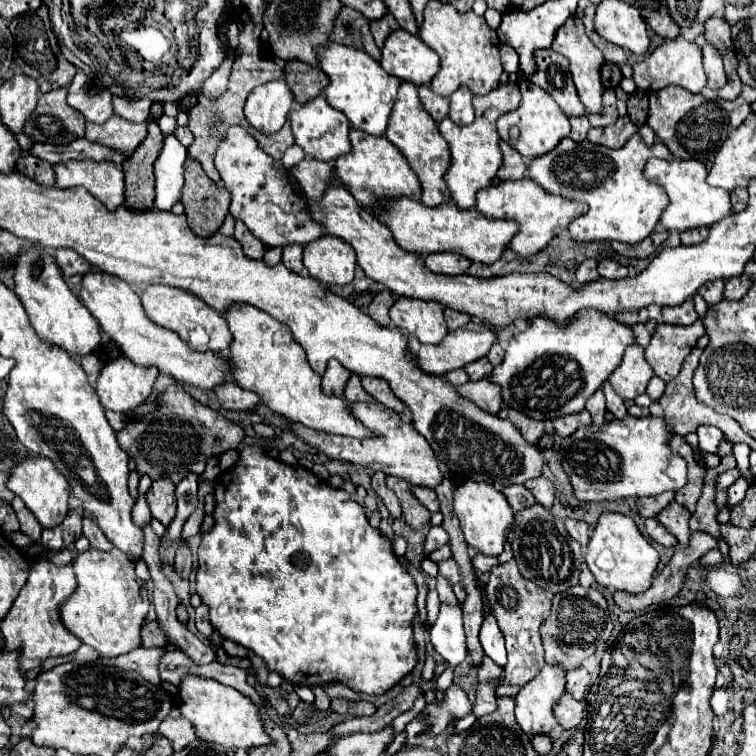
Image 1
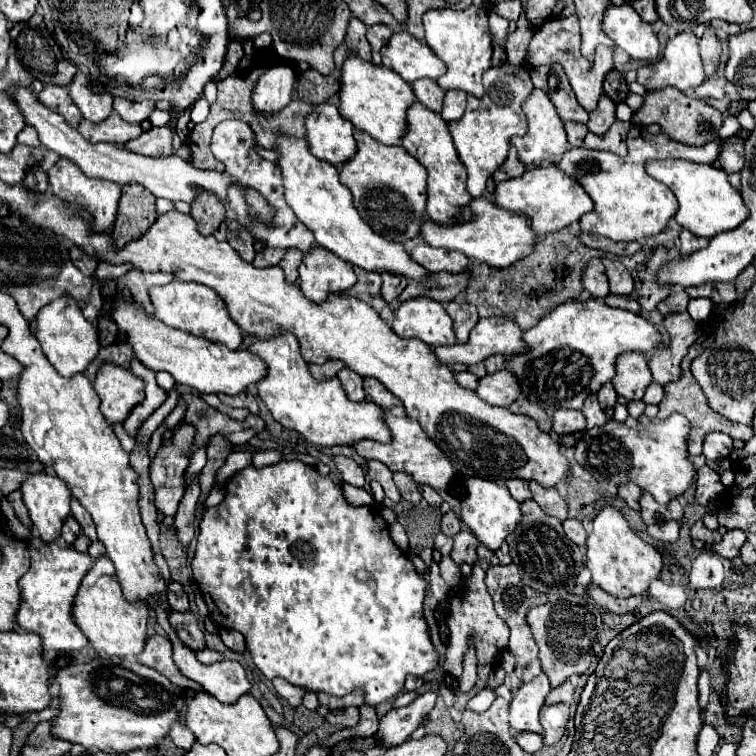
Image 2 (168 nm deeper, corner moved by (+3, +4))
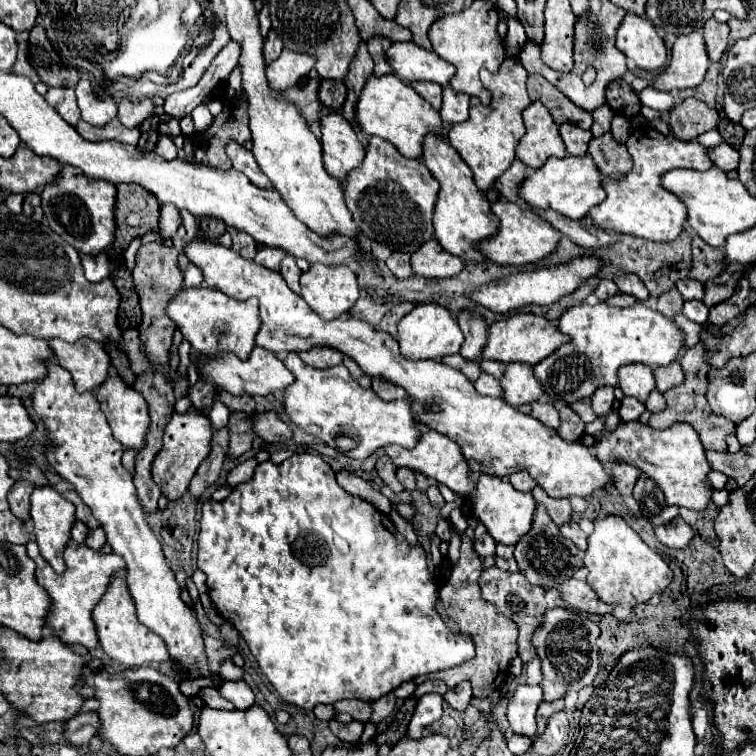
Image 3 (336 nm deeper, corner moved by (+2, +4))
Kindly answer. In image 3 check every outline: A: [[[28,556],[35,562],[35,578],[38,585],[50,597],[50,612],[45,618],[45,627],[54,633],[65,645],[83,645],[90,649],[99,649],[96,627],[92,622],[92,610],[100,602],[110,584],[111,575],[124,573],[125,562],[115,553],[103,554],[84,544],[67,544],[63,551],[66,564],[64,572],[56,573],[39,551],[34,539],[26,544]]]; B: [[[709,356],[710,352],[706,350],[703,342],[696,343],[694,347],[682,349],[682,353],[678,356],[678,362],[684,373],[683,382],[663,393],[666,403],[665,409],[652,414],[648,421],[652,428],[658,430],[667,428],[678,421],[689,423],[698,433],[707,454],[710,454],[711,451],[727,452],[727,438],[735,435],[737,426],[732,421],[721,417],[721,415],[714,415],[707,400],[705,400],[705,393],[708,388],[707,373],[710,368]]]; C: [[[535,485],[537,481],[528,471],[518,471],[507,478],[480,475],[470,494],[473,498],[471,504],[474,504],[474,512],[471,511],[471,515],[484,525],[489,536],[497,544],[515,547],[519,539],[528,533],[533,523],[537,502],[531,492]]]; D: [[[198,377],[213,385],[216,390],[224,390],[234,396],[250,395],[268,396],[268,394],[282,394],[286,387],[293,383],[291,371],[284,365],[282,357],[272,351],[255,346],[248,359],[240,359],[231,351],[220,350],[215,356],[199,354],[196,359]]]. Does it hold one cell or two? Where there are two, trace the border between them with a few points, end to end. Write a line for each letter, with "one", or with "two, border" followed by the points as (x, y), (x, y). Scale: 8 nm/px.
A: one
B: one
C: two, border (507, 477), (517, 490), (530, 493)
D: one

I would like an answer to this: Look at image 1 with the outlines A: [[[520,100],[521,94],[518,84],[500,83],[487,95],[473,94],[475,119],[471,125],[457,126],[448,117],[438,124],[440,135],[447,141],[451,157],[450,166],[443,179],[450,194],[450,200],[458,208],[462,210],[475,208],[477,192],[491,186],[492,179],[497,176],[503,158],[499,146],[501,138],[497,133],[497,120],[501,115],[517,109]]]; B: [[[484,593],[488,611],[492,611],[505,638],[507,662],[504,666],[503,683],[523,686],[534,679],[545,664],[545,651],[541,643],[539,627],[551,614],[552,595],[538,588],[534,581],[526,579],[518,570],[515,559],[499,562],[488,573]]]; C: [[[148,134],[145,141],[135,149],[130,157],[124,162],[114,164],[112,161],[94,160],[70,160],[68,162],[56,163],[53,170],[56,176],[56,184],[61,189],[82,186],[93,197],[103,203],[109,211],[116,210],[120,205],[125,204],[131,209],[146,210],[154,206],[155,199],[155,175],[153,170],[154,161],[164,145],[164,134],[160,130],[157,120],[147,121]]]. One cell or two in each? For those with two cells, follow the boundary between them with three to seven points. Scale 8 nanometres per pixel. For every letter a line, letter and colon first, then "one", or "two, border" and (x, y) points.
A: one
B: one
C: two, border (120, 165), (119, 167), (123, 173), (125, 203)

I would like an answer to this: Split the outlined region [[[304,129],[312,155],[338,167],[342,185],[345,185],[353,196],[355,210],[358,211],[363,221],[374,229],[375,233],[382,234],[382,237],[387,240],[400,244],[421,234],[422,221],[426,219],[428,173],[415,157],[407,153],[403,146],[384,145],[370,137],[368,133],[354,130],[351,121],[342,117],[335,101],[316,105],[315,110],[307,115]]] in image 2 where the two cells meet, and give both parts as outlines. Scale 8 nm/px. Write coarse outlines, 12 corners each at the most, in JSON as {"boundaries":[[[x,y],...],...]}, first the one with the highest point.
{"boundaries":[[[335,101],[304,121],[311,153],[340,168],[357,151]],[[354,130],[338,168],[375,233],[404,244],[426,219],[423,165]]]}

